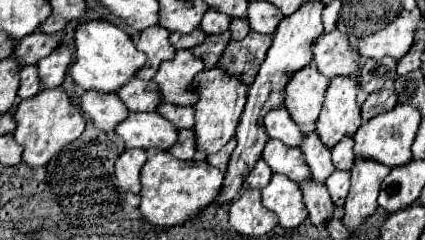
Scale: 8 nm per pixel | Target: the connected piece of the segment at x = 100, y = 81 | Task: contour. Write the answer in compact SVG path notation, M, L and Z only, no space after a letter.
M93 20L77 26L75 48L77 48L77 58L71 64L71 76L75 84L81 86L83 90L113 94L121 86L125 86L147 62L147 56L135 48L133 40L121 28L105 20Z

